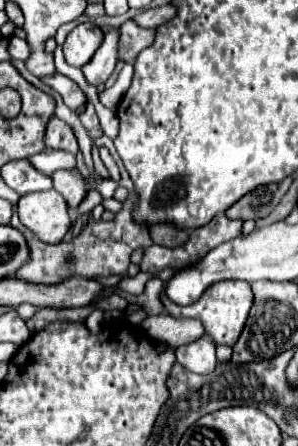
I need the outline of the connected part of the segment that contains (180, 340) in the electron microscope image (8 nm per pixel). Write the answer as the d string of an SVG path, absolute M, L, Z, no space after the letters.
M167 314L145 318L141 322L141 330L143 334L147 334L147 338L153 338L157 342L167 342L175 348L205 336L205 328L197 320L177 320Z

